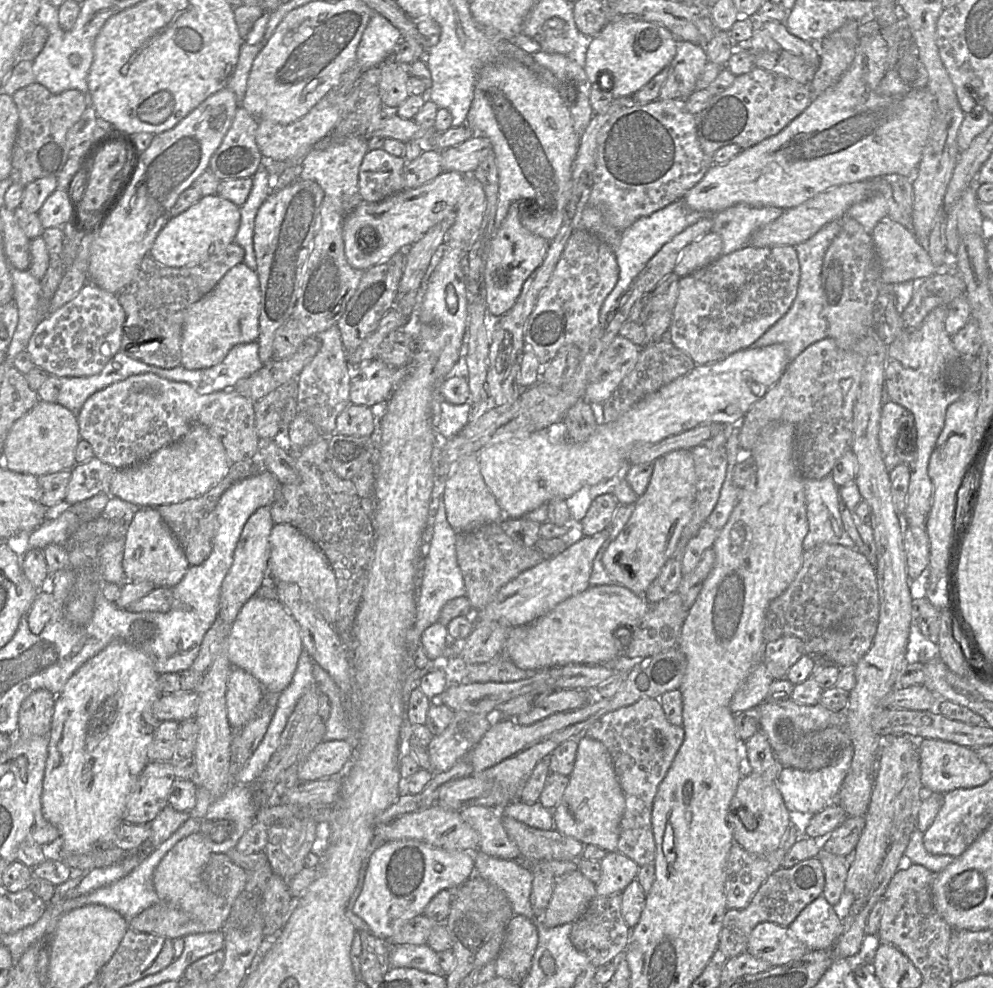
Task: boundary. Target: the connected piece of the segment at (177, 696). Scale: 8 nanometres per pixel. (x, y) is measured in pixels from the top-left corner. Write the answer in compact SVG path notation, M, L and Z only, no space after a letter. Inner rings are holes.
M196 692L162 694L153 705L153 713L160 722L175 720L180 723L194 719L198 705Z

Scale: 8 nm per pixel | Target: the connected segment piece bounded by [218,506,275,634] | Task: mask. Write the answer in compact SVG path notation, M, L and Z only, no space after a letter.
M263 506L263 507L260 507L258 508L252 515L251 517L249 518L249 520L247 521L246 525L244 526L244 529L242 531L242 534L240 536L240 539L239 539L239 542L237 544L237 547L235 549L235 552L234 552L234 561L233 561L233 564L228 572L228 574L226 575L223 583L222 583L222 586L221 586L221 592L220 592L220 610L219 610L219 614L218 614L218 617L221 618L221 620L224 622L224 624L229 628L229 634L230 634L230 628L232 626L232 624L234 623L234 621L236 620L241 608L243 607L243 605L248 602L248 600L250 598L252 598L254 595L257 594L259 588L269 580L268 578L268 559L269 559L269 556L270 556L270 533L271 533L271 530L272 528L274 527L274 522L272 520L272 517L271 517L271 513L270 513L270 506Z

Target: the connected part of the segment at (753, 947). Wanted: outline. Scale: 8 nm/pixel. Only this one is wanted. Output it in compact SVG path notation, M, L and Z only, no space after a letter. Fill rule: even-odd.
M762 922L752 930L746 952L775 967L802 958L808 949L791 934L788 927Z

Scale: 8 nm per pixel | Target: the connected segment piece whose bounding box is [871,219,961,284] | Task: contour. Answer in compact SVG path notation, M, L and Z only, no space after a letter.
M882 219L871 232L872 240L880 261L881 279L886 283L901 283L913 279L925 279L934 274L961 274L953 259L941 265L934 265L926 245L921 244L914 233L898 222Z

